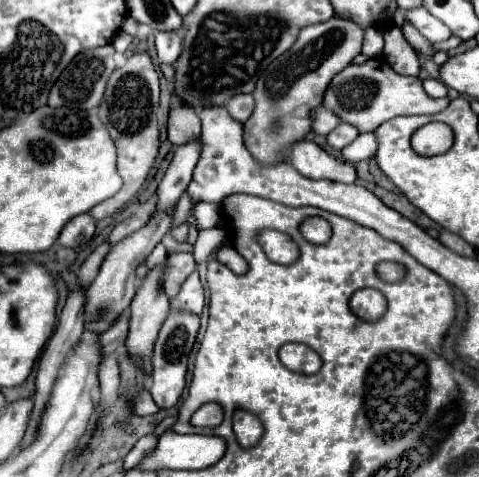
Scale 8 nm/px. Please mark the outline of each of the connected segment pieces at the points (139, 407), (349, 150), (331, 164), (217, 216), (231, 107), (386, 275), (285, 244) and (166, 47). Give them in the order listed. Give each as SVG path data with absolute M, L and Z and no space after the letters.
M144 389L144 391L138 395L138 399L134 401L134 413L136 413L136 415L154 415L154 413L158 413L158 411L160 411L160 409L158 409L156 403L152 401L148 389Z
M362 133L348 147L342 149L342 157L348 163L356 163L356 161L362 161L366 157L374 157L374 153L376 153L374 133Z
M310 141L296 143L296 147L290 149L288 159L290 165L308 179L332 179L340 183L356 181L356 169L352 165L336 161L324 149Z
M198 203L194 207L194 217L196 217L198 229L216 227L222 221L222 209L218 203Z
M244 93L244 95L234 95L228 103L226 103L226 109L230 111L230 115L234 117L234 119L238 119L238 121L246 121L250 115L252 115L252 111L254 111L254 99L252 99L252 95L248 95L248 93Z
M378 263L378 275L380 279L384 279L386 283L396 283L404 277L404 267L398 263Z
M263 230L256 241L262 245L266 255L282 265L288 265L299 257L299 249L294 241L286 234L275 230Z
M166 31L156 35L156 51L160 57L160 63L174 65L182 51L182 37L176 31Z

